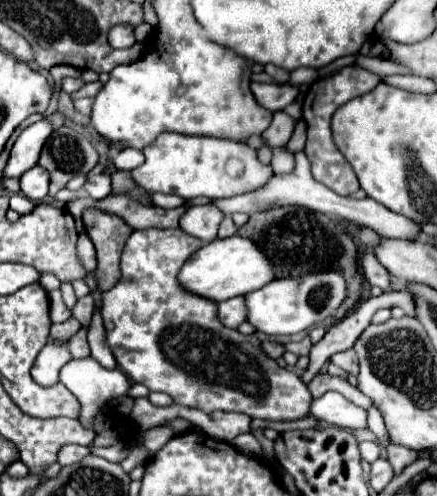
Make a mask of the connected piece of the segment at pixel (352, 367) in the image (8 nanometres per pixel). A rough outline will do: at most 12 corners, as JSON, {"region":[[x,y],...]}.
{"region":[[354,350],[338,352],[330,358],[346,372],[358,374]]}

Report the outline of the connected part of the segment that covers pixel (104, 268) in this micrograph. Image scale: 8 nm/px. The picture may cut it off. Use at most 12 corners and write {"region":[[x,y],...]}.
{"region":[[86,210],[98,256],[92,274],[106,292],[120,278],[120,254],[132,228],[120,216]]}

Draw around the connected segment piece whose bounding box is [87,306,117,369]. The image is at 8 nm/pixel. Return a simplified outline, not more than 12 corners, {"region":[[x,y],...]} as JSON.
{"region":[[100,307],[87,333],[91,357],[107,369],[117,362],[105,342]]}

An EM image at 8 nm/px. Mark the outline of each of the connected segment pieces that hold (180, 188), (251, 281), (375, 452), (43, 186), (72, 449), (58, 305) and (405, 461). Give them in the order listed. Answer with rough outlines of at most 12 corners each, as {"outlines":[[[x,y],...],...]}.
{"outlines":[[[158,136],[132,178],[146,192],[230,198],[272,168],[242,142]],[[232,218],[178,274],[186,290],[224,302],[274,280],[258,244]],[[360,442],[360,452],[366,462],[380,456],[376,442]],[[34,166],[22,174],[22,194],[34,202],[48,196],[48,172]],[[68,444],[58,452],[60,466],[76,464],[86,454],[88,446]],[[60,290],[50,296],[52,322],[70,318],[70,310],[62,302]],[[386,446],[388,462],[398,476],[418,458],[418,452],[398,446]]]}

